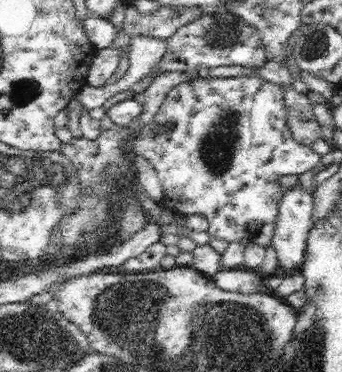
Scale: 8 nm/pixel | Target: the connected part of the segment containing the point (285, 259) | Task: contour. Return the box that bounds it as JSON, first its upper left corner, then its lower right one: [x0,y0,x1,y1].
[271,186,314,270]

